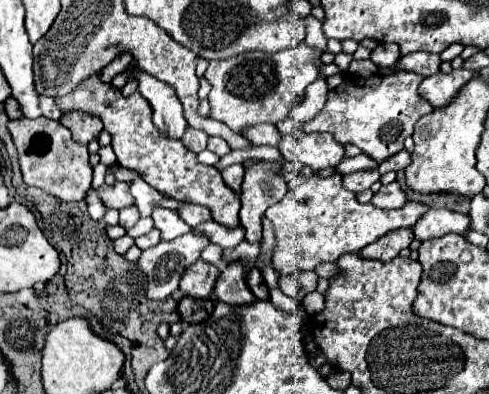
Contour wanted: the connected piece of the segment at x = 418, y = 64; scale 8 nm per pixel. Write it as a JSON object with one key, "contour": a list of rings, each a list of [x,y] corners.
{"contour":[[[409,53],[399,57],[399,61],[391,67],[381,67],[379,73],[381,75],[391,75],[397,71],[413,71],[417,75],[433,75],[439,71],[441,65],[441,57],[439,53]]]}

